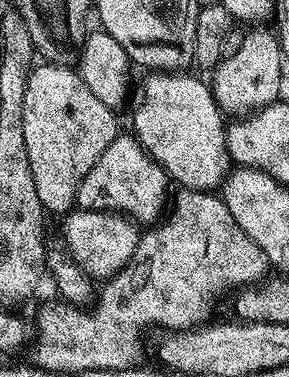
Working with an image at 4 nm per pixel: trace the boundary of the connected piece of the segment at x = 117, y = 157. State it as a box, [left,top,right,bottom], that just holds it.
[77,133,169,225]

